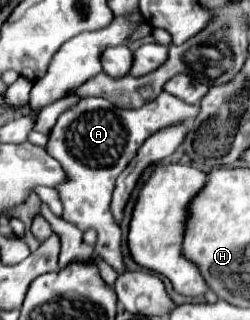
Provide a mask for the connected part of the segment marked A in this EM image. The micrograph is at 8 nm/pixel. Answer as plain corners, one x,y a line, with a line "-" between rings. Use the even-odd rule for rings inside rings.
162,92
154,102
148,102
140,110
116,108
104,98
82,98
78,106
70,108
58,118
56,126
50,132
46,152
62,162
62,168
66,174
70,174
70,182
66,182
66,186
56,186
64,204
62,218
82,226
82,230
96,228
96,254
100,254
100,258
104,258
118,274
126,272
126,264
122,256
122,230
116,226
110,214
110,200
116,178
128,166
148,136
162,128
190,122
198,116
198,112
198,106
186,104
166,92

